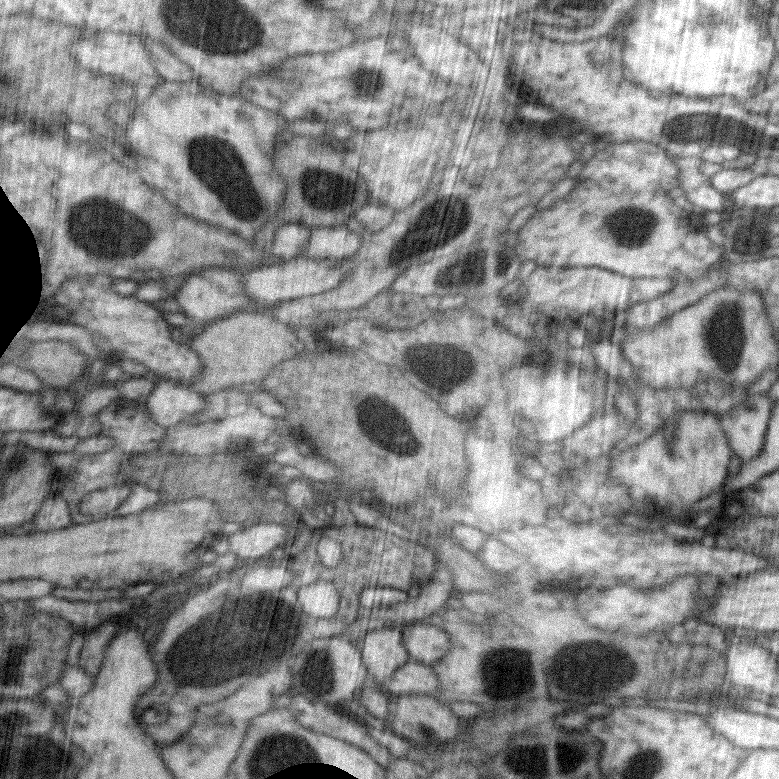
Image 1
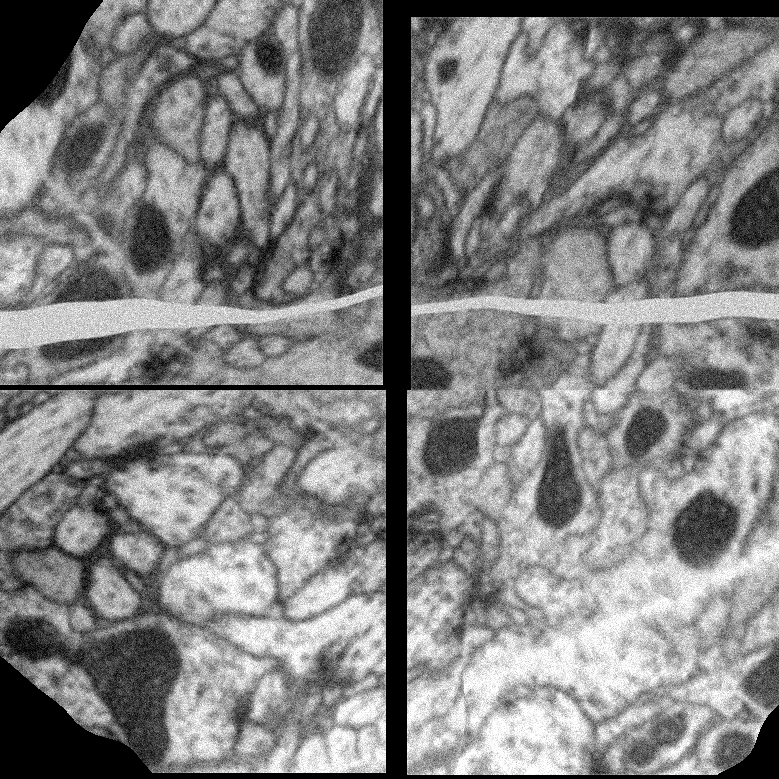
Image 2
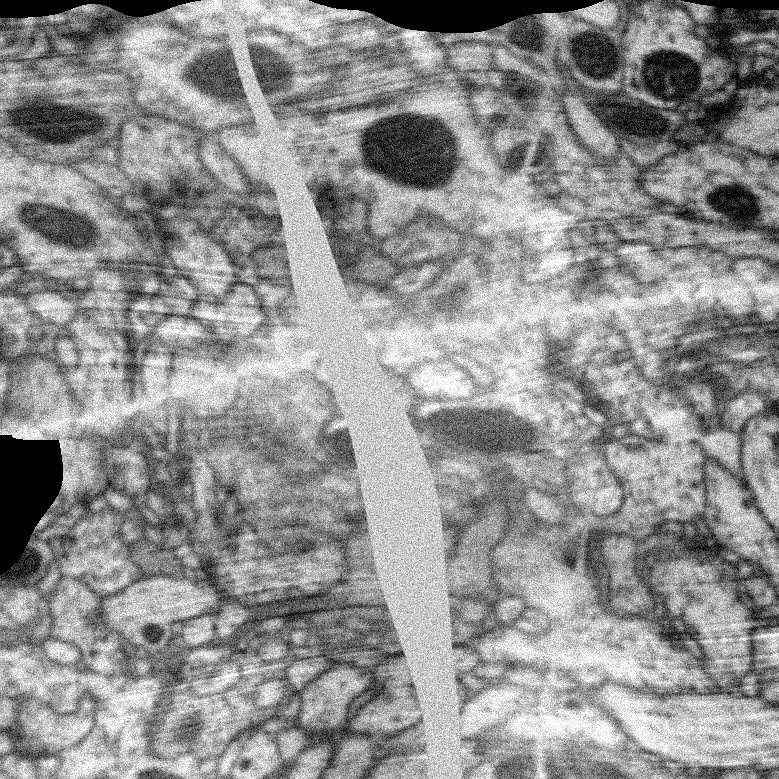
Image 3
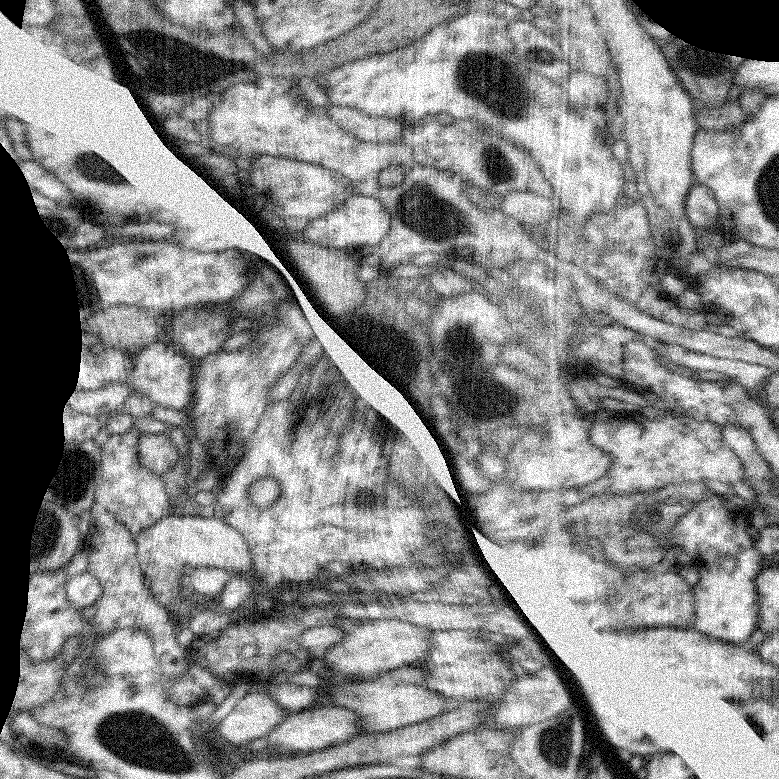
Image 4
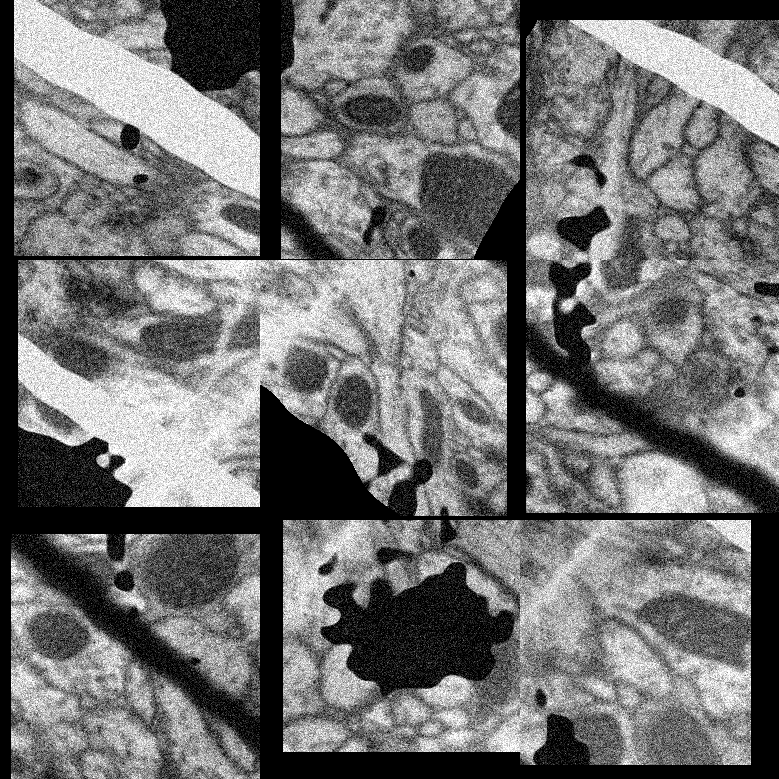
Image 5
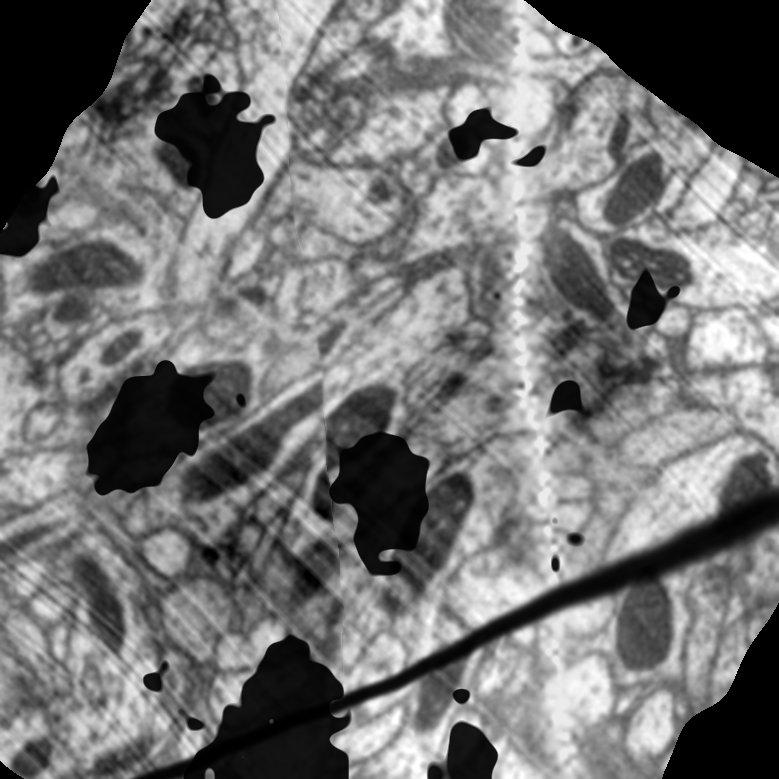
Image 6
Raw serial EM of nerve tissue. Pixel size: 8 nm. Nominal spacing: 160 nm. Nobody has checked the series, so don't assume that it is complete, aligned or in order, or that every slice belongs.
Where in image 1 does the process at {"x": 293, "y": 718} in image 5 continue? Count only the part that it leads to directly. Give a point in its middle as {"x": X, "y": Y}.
{"x": 423, "y": 644}

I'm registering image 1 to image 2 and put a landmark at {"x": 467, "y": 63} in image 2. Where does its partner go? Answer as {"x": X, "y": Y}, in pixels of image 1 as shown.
{"x": 147, "y": 541}

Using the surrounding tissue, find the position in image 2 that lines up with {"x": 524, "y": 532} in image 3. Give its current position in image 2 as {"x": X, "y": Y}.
{"x": 349, "y": 377}

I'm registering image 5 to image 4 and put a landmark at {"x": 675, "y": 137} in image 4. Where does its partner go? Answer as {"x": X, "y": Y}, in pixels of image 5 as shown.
{"x": 362, "y": 296}

